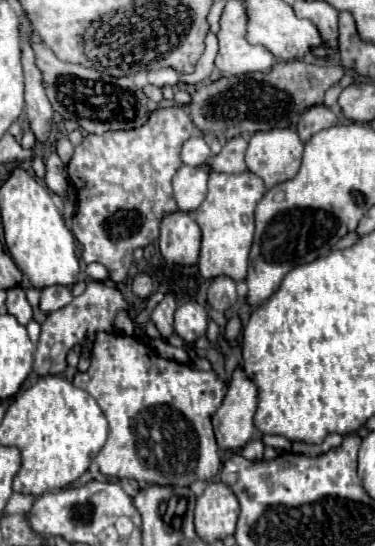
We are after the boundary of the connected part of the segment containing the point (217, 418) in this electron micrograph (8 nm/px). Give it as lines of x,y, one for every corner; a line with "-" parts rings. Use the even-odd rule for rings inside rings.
236,368
222,406
214,414
214,434
224,450
242,448
254,436
254,412
258,408
258,388
242,368

